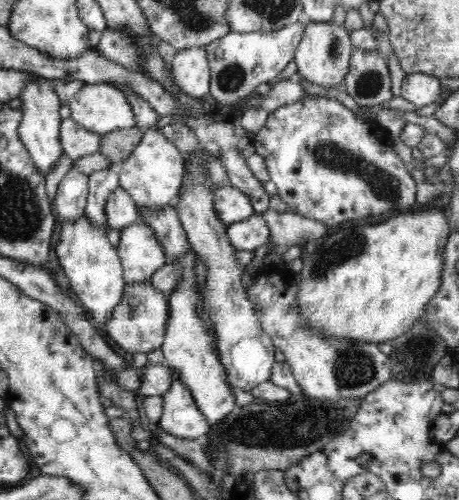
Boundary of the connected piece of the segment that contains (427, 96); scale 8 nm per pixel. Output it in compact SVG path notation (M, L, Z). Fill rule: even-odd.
M408 74L402 80L400 96L416 107L431 105L441 96L440 79L429 74Z

